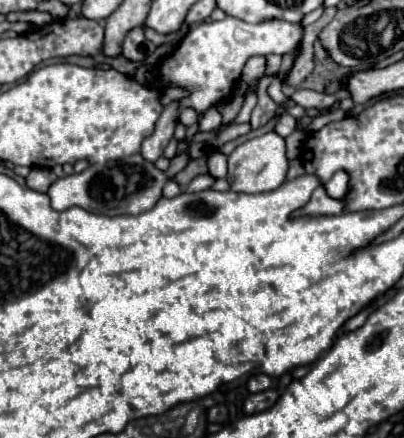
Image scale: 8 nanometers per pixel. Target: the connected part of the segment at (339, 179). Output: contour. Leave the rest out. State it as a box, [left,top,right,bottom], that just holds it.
[326,172,348,198]

